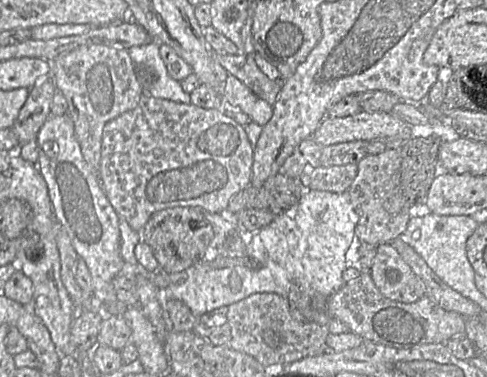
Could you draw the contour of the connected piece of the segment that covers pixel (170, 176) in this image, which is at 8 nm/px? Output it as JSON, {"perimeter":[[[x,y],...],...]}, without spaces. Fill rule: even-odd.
{"perimeter":[[[143,94],[138,105],[106,123],[102,133],[101,158],[98,171],[100,186],[111,206],[120,219],[125,219],[134,230],[141,230],[150,216],[160,210],[173,207],[199,207],[208,212],[225,210],[232,197],[251,183],[253,147],[248,140],[244,127],[217,109],[203,109],[192,104],[154,98]]]}

